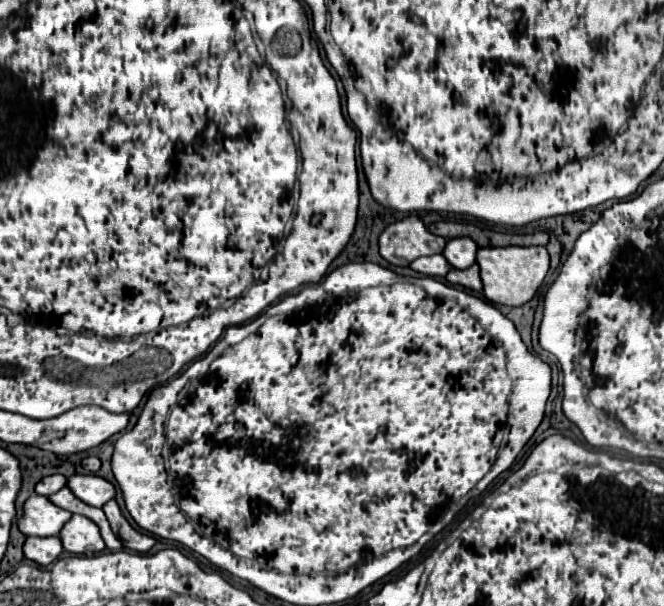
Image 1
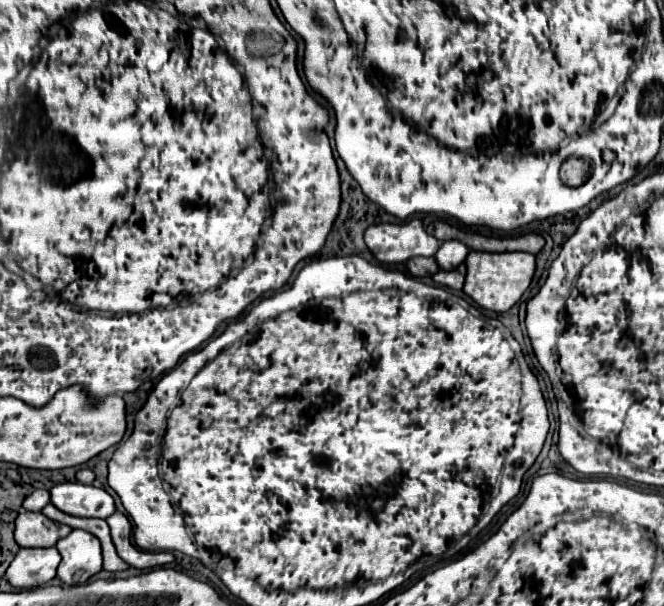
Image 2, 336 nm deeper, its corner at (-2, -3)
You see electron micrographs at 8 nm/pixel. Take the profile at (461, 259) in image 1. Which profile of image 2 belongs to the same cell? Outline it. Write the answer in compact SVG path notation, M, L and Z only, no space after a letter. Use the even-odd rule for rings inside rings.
M453 239L453 241L445 241L439 247L435 259L437 259L437 263L439 263L441 269L451 269L451 267L459 267L459 263L465 261L467 253L469 253L469 249L463 243L459 243L459 241Z

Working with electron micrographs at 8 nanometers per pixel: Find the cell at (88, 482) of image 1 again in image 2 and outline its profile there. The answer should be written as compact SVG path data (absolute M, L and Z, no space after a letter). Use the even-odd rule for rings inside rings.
M59 483L51 489L51 503L77 517L107 519L115 511L113 497L99 487L83 483Z

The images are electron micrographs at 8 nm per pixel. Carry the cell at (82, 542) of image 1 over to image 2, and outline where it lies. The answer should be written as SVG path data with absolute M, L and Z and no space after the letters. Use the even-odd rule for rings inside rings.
M73 529L57 541L57 549L61 553L57 577L65 585L81 585L101 571L101 543L89 531Z

